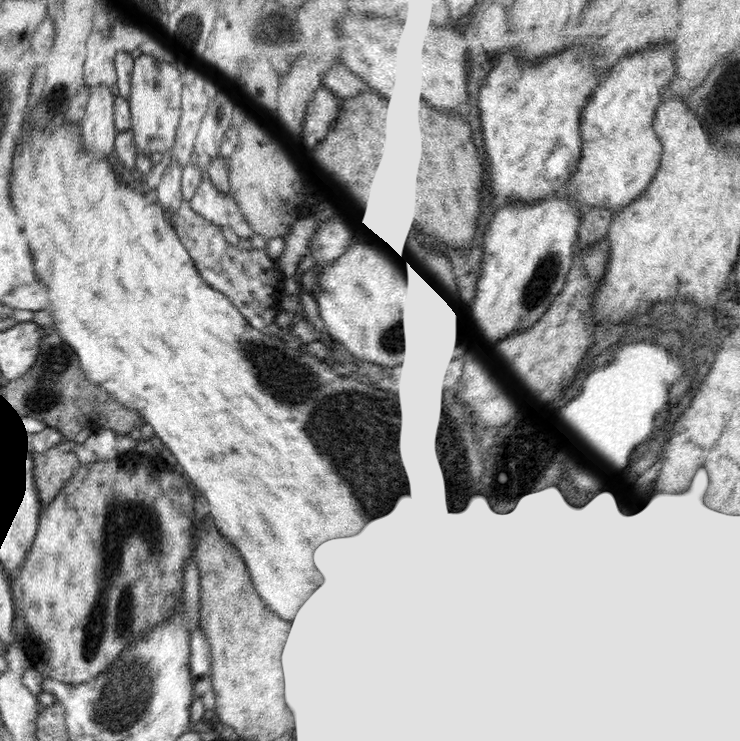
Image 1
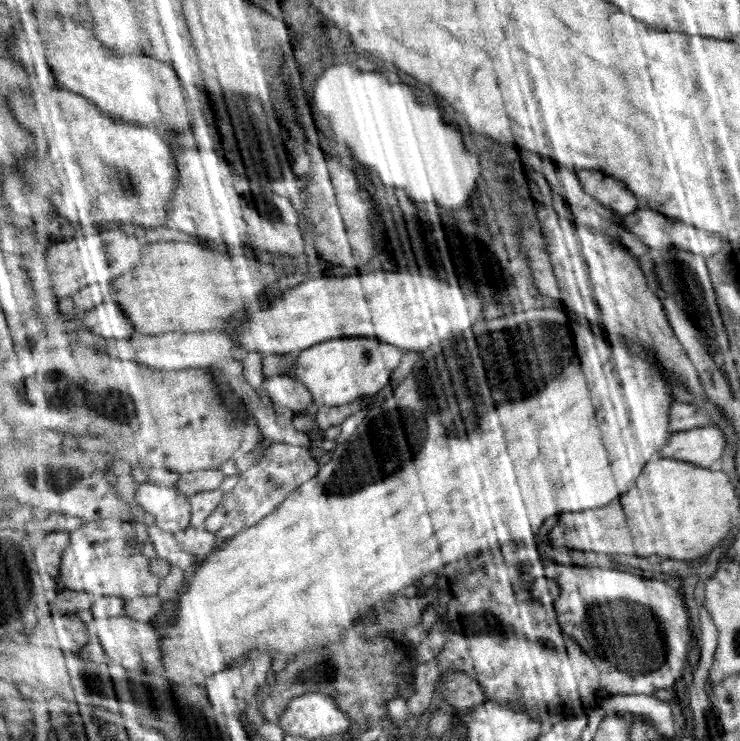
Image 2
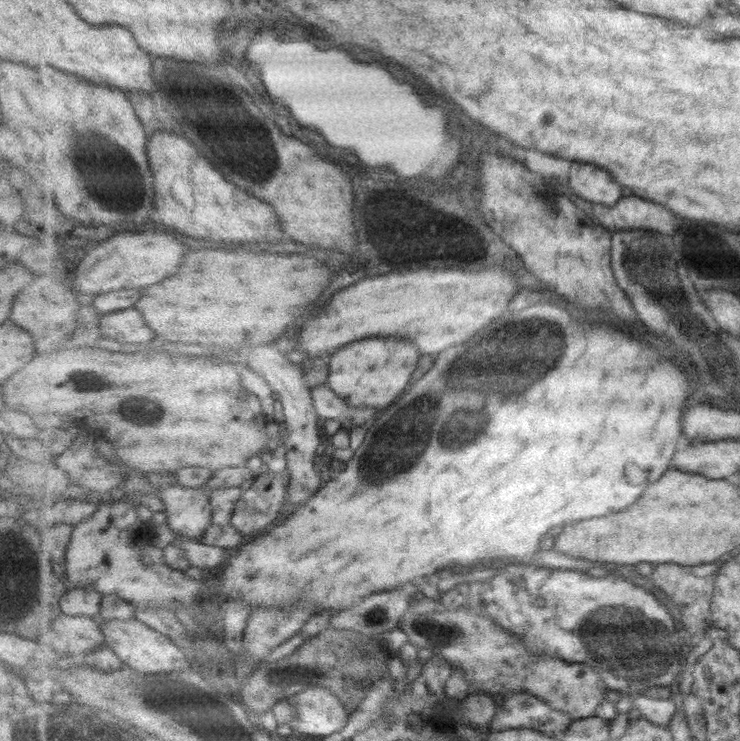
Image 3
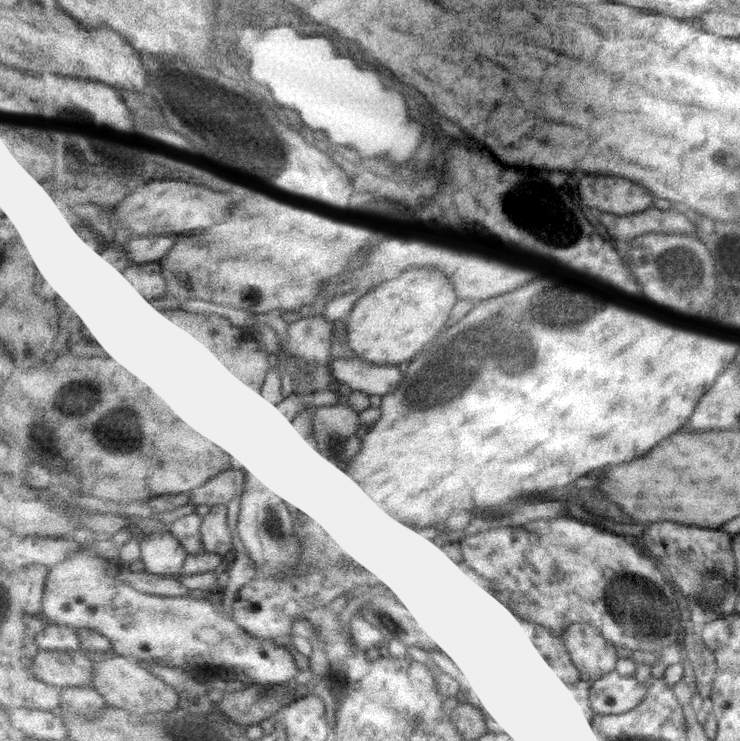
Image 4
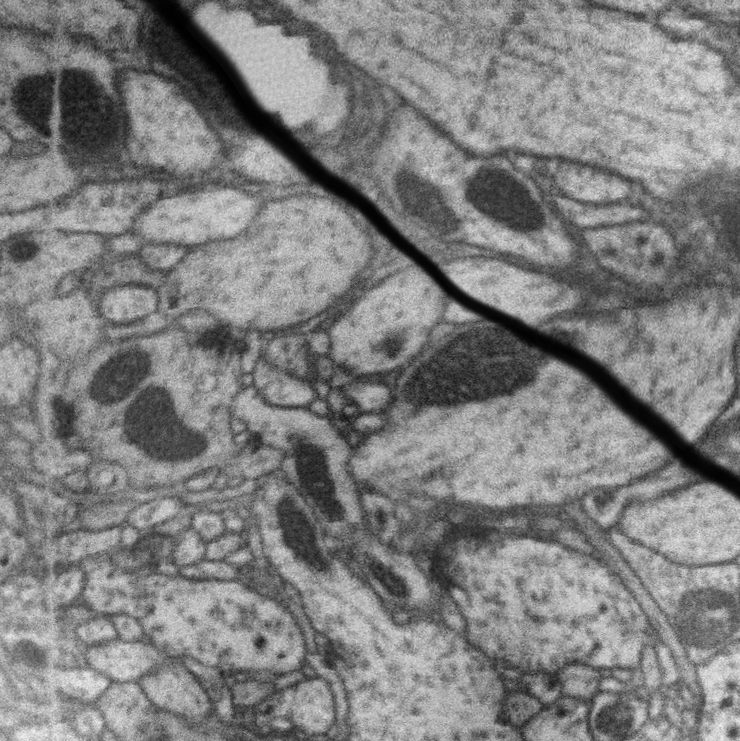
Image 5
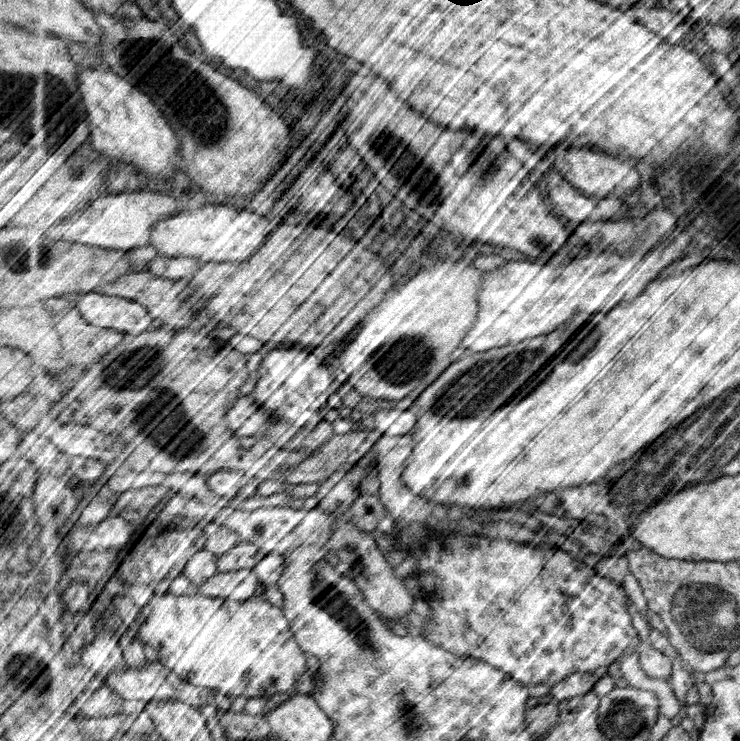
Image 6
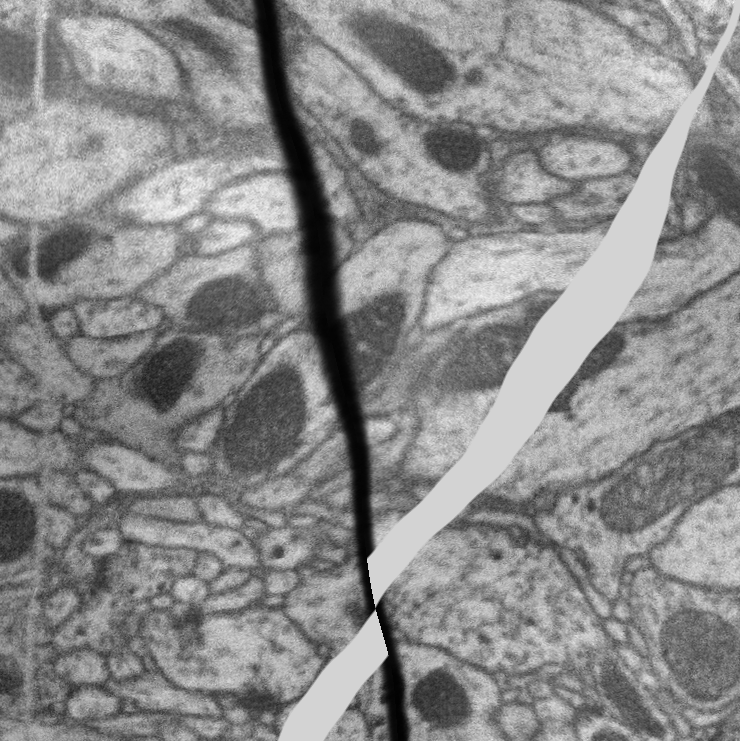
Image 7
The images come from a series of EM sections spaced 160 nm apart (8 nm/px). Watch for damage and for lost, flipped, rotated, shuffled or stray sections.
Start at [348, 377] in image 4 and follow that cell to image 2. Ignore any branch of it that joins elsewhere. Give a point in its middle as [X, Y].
[288, 390]

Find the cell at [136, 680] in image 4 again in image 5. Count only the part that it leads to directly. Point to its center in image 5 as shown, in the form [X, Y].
[170, 687]

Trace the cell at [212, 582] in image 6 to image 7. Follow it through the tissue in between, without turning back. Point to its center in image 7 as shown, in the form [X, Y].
[233, 600]

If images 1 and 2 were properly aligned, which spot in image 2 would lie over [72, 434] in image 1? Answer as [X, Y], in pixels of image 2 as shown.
[420, 661]

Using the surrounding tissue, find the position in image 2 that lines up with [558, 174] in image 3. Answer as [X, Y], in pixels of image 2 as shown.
[563, 182]

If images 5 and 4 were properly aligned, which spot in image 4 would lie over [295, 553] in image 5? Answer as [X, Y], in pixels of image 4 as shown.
[285, 582]

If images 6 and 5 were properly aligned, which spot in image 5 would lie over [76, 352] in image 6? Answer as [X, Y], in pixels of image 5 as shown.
[84, 353]

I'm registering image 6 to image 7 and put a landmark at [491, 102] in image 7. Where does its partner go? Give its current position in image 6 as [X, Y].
[502, 93]

